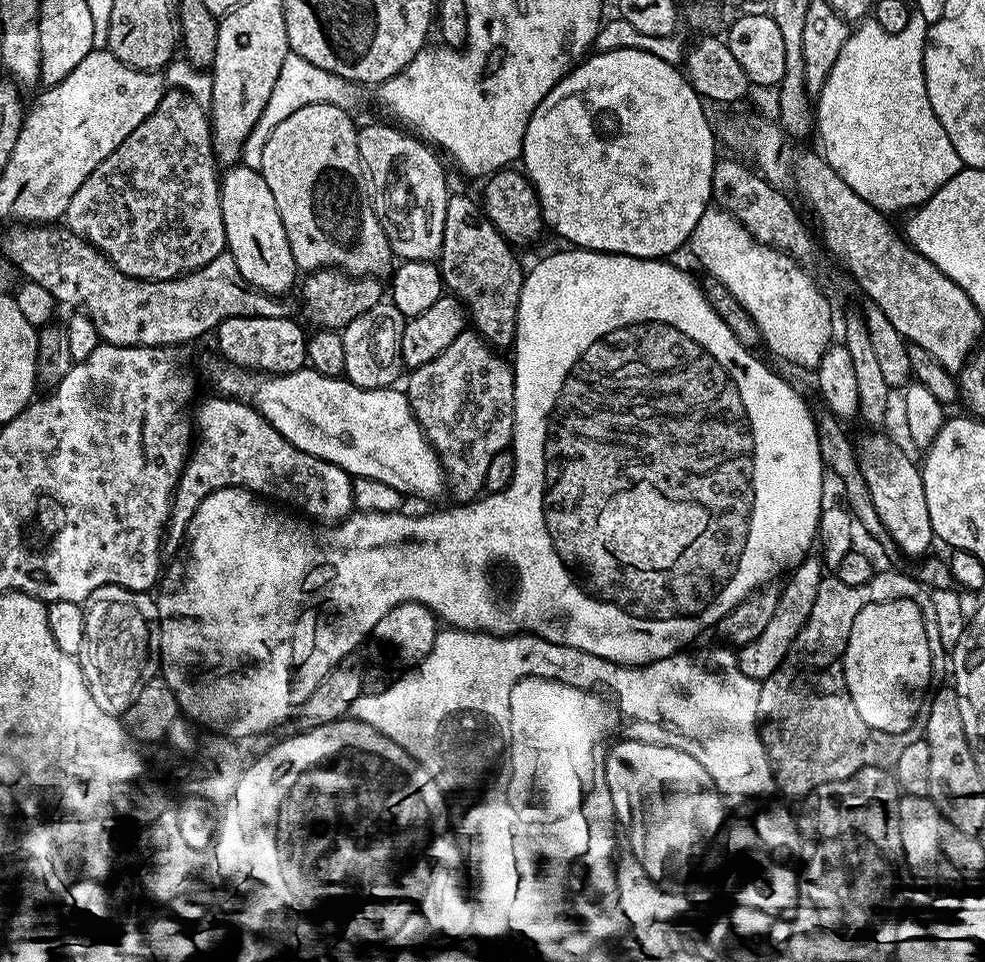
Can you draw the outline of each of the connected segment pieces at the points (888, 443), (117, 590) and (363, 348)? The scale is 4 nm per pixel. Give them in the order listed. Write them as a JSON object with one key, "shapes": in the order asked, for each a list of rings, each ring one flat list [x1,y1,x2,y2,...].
{"shapes":[[[888,436,862,437,860,446,858,442,858,459,862,478,866,478,868,493,874,502,874,510,878,510,887,539,892,539,908,556,923,557,931,549,928,547,934,544,934,537,921,465,917,461,915,464]],[[117,584,98,586,82,601,86,630,82,634,82,650,79,654,80,669,90,686,94,703,106,714,123,717,134,706,134,698,142,694,146,682,157,679,160,666,160,615,156,609,155,599,147,592,135,592]],[[391,302,370,306,366,314,358,314,354,322,342,329,342,347,346,350,344,376,354,386,363,388,390,388,397,383,402,365,402,332,406,317]]]}

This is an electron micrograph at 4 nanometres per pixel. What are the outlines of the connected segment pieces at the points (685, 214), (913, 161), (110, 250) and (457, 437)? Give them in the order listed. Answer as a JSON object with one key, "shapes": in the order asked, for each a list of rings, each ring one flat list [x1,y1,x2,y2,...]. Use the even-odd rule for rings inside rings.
{"shapes":[[[612,48,609,52,600,52,589,55,580,61,571,72,567,72,563,78,554,86,554,90,550,90,550,94,546,94,546,98,542,98,542,102,538,102,538,106,530,114,530,122,526,126,526,134,524,135,524,145,520,151,522,157,522,171,528,177,528,181,534,186,534,190,538,194,538,202,540,203,540,215,543,216,545,225,549,229,553,228,558,235,564,240,569,240,569,245,575,246,580,250,590,252,611,252,617,256,633,256,639,260,658,260,661,258,671,257,671,252,676,252,680,247,687,245,691,241,694,234,694,226,698,226,698,218,702,218,702,214,713,203,712,198,712,175,714,174,714,166,718,159,718,136,714,131,714,124,708,121,708,116,704,113,706,107,705,101,694,90,692,83,688,81,687,75,683,71,680,72,668,60,663,60,660,56,655,56,652,52,643,52,640,48]],[[913,14,902,34,886,34,886,30,882,30,882,26,871,18,857,23,851,29,814,104,814,124,824,146,824,159,836,171,836,175,849,184,854,194,869,200,885,214,900,212,903,208,919,208,946,181,958,175,962,167,958,150,954,150,942,122,938,122,930,106,924,81,924,42,928,39,928,28,921,24,919,15],[863,88,864,96,872,100,872,112,876,112,876,116,872,116,868,132,860,136,860,92]],[[168,88,162,102,78,186,66,213,66,227,111,260,122,274,139,280,172,280,206,266,226,251,228,239,222,222,220,176,212,151,210,112,183,88]],[[465,330,450,342,450,346,446,346,446,350,442,350,442,354,438,354,438,358,426,362,421,368,411,369,409,375,412,377,408,380,406,395,412,413,438,454,450,496,452,492,456,502,471,502,485,491,484,483,496,455,503,448,505,451,512,442,516,374,513,365,509,361,507,364,500,356,503,355,482,339,479,332]]]}

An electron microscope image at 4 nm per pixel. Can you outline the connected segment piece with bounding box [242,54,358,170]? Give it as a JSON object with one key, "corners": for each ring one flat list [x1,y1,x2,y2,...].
{"corners":[[289,54,282,62,282,70,278,74,278,82,274,82,270,102,266,102,266,110,262,110,254,130,250,130,250,134,246,138,242,163,248,168,260,169,262,150,266,146,270,134,274,134,274,126,278,126,278,122,286,122,286,118,290,118,290,114,294,114,294,110,302,110,302,106,311,104,333,104,339,108,352,110,356,104,356,91,358,88,355,83,343,80,341,76,335,76,314,66,314,62,306,62,306,58]]}

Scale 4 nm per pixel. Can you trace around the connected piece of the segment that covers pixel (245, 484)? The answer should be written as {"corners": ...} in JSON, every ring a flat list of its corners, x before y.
{"corners":[[235,398,216,399,220,400,208,400,196,412,194,428,198,436,200,432,200,445,193,452,191,449,184,467,180,469,180,479,176,481,176,490,172,497,172,514,168,517,166,525,167,547,168,544,172,548,178,547,179,544,181,547,188,530,188,523,194,518,200,503,210,494,223,488,246,488,250,492,255,492,264,498,271,498,273,501,285,500,286,503,301,508,296,510,316,522,339,522,352,515,354,511,353,477,322,458,314,458,298,450,298,446,282,438,282,434,278,434,278,430,274,430,274,426,266,422,264,415,256,411,251,404,244,404]]}

